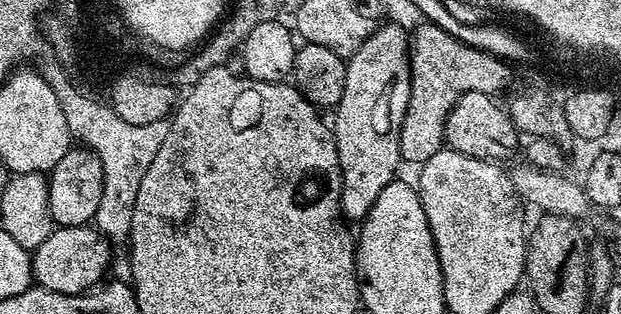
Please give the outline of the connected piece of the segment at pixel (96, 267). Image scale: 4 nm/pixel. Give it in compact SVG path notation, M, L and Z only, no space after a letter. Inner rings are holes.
M92 225L57 226L47 236L47 240L43 240L43 244L39 244L39 248L32 251L36 285L44 290L64 294L83 294L86 290L92 290L106 277L104 274L110 269L109 249L109 239Z

